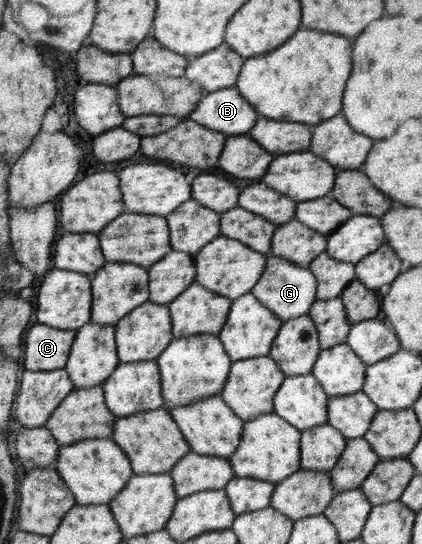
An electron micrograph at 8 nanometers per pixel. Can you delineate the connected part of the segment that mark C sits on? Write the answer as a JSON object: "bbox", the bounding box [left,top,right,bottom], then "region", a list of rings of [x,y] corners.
{"bbox":[23,323,78,372],"region":[[[37,323],[27,333],[23,368],[33,372],[66,368],[78,331]]]}

